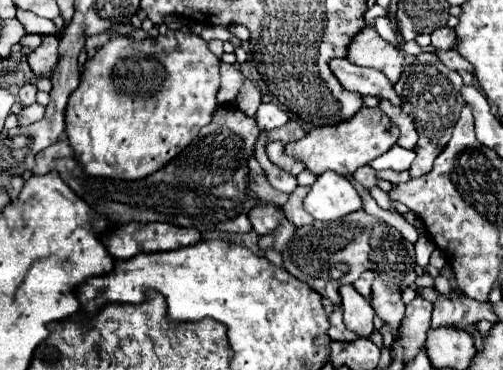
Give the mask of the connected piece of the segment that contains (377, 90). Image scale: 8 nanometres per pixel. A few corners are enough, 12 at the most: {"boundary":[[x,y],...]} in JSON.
{"boundary":[[332,59],[344,89],[402,105],[394,85],[370,67]]}

